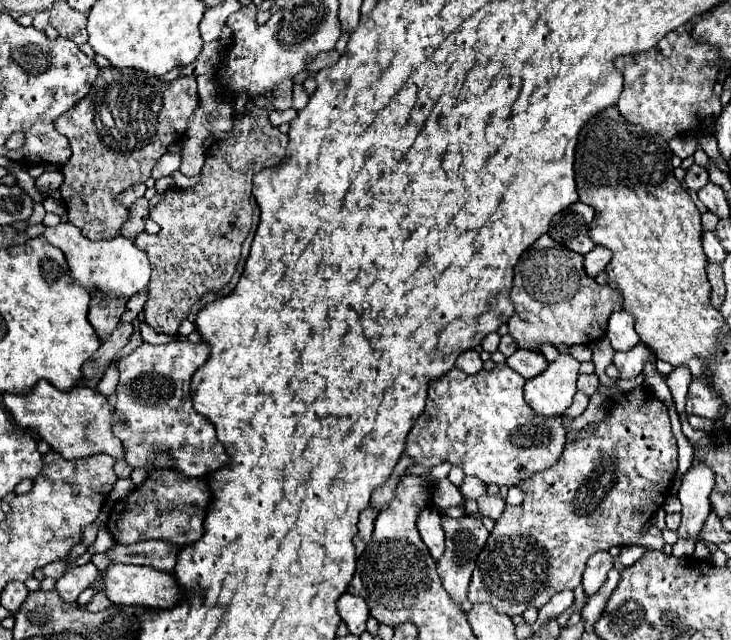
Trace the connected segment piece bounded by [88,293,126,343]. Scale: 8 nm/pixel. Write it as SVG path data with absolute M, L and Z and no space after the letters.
M96 293L90 301L90 315L88 315L88 321L90 325L94 327L100 343L106 341L106 337L116 329L116 325L120 323L120 317L124 313L124 307L126 303L124 301L112 301L110 305L104 305L102 301L102 295Z

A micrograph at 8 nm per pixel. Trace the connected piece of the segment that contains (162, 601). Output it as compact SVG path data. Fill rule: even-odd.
M110 563L100 577L98 589L104 591L104 595L114 605L140 605L140 607L150 607L150 609L170 609L172 605L180 601L180 587L174 581L174 577L170 573L156 571L152 567Z

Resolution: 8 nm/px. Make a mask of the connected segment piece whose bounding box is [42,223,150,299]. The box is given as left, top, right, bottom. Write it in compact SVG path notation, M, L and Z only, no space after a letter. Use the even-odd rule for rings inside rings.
M60 223L58 227L46 227L42 233L52 245L62 249L68 257L70 277L84 287L86 291L94 293L100 291L108 299L130 299L136 293L142 293L150 281L150 263L142 249L136 249L132 239L114 237L106 241L90 241L84 239L80 229L70 223Z

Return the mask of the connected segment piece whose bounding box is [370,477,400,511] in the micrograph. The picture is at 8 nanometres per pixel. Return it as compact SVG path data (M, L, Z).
M388 479L384 485L380 485L374 493L372 493L372 507L376 509L376 511L382 511L382 509L386 509L388 507L388 503L392 501L392 497L394 497L394 489L396 489L396 485L398 485L398 481L400 479Z

